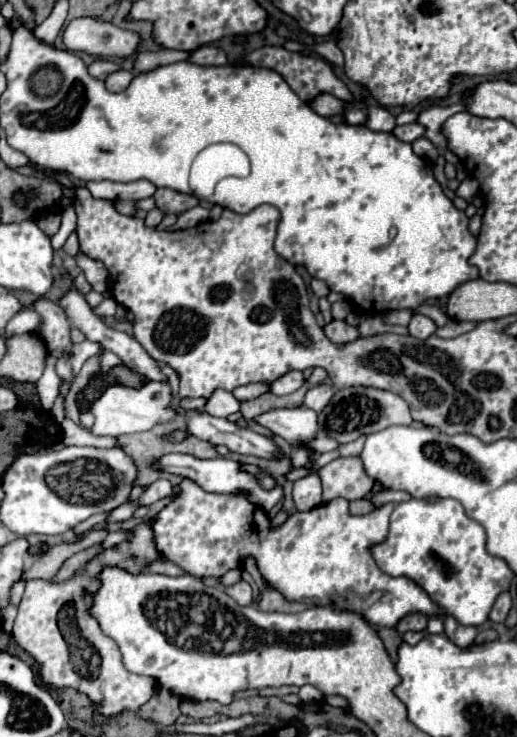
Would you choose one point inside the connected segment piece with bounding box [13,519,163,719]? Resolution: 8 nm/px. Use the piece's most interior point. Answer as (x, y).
(75, 653)

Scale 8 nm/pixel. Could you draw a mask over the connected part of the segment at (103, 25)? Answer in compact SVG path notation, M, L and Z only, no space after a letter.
M77 17L71 19L63 29L63 45L73 53L83 51L95 57L129 57L139 45L139 35L95 17Z

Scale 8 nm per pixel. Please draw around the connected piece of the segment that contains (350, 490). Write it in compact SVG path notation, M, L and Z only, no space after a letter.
M359 457L335 459L317 471L323 483L323 505L335 497L355 501L371 493L373 479L363 471Z

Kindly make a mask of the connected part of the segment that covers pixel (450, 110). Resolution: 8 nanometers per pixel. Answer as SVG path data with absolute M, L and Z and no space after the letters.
M458 103L449 105L449 107L439 107L439 105L435 105L435 107L429 107L429 109L425 109L423 113L419 113L419 123L425 125L425 129L427 129L425 137L427 137L437 149L443 151L443 149L447 147L447 141L441 137L441 125L443 125L451 115L455 115L464 110L465 105Z

